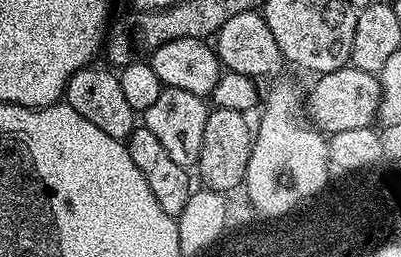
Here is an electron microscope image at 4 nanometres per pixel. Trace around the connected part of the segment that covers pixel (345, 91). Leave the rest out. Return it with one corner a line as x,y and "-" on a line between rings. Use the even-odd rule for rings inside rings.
353,64
344,68
336,68
336,72
328,72
317,79
318,82
304,98
304,113
315,128
329,136
336,132
349,132
355,128
373,127
375,125
382,84
379,75
364,72

